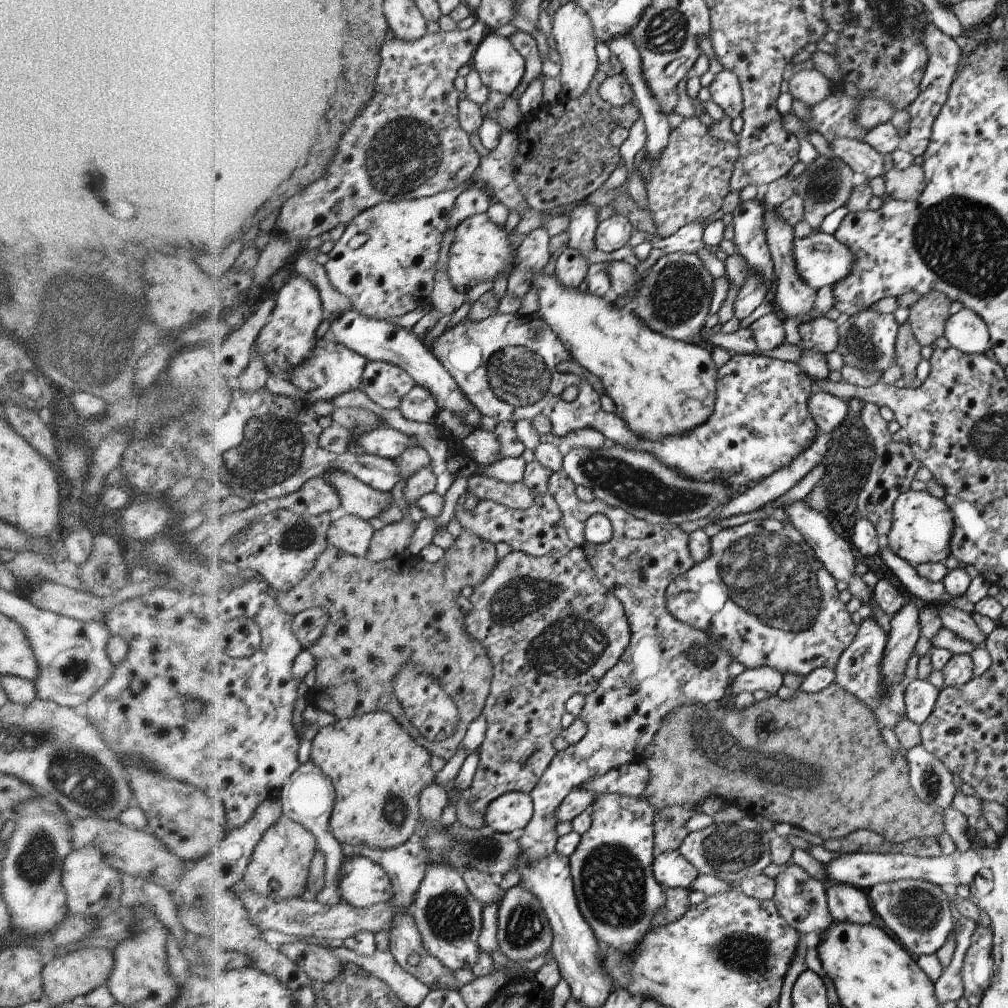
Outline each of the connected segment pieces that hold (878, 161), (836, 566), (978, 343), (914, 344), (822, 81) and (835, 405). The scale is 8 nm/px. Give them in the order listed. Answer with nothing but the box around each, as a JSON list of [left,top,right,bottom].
[[829,138,884,179],[783,500,873,606],[944,307,992,354],[896,321,922,384],[789,69,835,106],[809,391,850,433]]

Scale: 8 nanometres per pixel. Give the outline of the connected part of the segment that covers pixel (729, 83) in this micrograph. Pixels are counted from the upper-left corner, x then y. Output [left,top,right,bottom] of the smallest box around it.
[707,69,743,119]

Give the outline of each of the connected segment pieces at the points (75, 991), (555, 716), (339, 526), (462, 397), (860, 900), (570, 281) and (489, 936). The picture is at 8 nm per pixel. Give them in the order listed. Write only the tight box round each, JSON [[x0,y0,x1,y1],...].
[[41,947,113,1005],[462,547,632,811],[329,515,375,557],[329,310,482,429],[825,883,874,924],[555,247,591,289],[478,902,510,968]]

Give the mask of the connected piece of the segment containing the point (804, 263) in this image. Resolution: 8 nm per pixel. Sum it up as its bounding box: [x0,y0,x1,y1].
[794,231,854,290]

